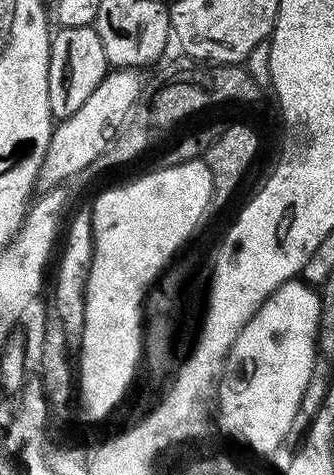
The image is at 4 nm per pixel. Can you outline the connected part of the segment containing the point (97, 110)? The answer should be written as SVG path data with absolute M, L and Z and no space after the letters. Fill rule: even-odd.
M135 70L108 71L106 78L97 86L97 90L93 90L93 94L85 98L81 110L54 125L47 156L43 159L43 169L39 171L38 183L44 189L62 185L64 183L62 180L70 181L77 175L81 167L80 161L86 162L100 155L100 146L108 144L114 138L115 131L124 120L124 115L140 103L139 91L142 90L143 84L139 81L139 75L140 73ZM114 108L113 116L107 116Z

